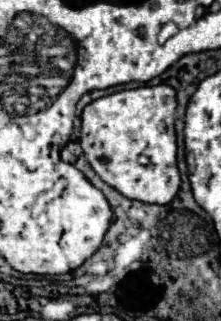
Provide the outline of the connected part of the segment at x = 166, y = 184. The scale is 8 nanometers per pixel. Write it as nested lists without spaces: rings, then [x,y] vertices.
[[[170,85],[124,89],[100,97],[82,111],[80,145],[92,169],[128,199],[166,205],[180,189],[176,167],[176,91]]]

